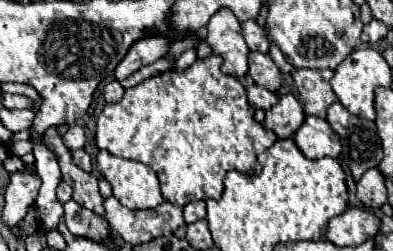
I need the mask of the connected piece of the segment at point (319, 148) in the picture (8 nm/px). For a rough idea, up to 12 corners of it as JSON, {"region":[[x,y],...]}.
{"region":[[306,117],[294,143],[308,159],[338,157],[342,143],[330,123]]}

